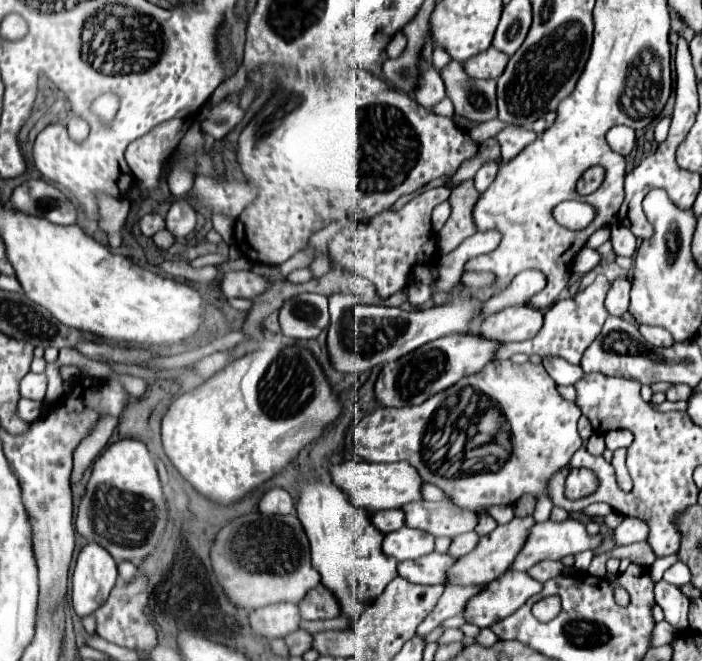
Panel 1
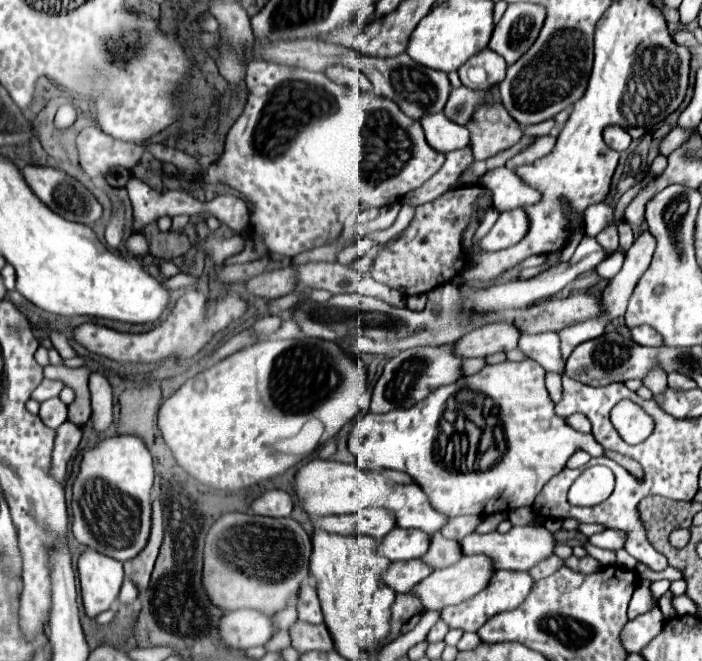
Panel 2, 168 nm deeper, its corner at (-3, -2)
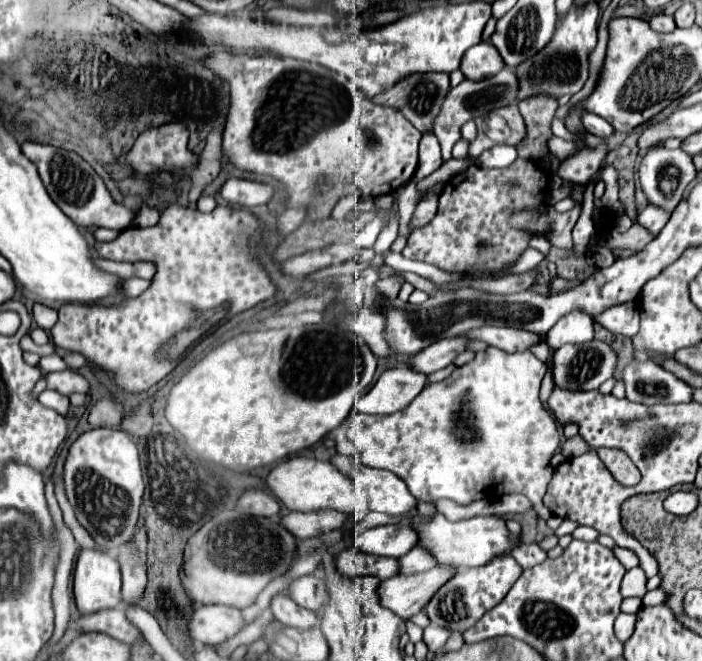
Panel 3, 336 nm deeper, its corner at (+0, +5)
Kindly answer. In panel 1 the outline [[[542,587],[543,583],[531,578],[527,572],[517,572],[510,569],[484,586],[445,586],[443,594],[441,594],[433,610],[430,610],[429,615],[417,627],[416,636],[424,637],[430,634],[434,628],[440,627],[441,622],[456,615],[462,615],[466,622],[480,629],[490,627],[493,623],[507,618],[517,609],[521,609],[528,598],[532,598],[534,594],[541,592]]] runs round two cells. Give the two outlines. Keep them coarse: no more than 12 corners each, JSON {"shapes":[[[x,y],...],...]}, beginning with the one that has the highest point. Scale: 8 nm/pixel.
{"shapes":[[[508,569],[466,602],[480,629],[507,618],[543,583]],[[484,586],[444,587],[437,604],[416,630],[430,634],[451,616],[462,615],[466,602]]]}

